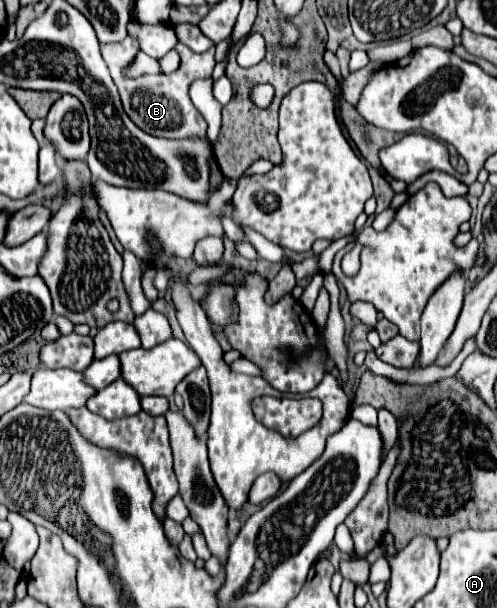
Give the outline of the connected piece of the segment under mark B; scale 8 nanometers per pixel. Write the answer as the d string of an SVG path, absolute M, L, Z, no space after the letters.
M127 37L123 45L103 45L101 57L105 59L111 71L111 77L119 89L125 113L139 129L163 139L199 139L207 133L207 121L191 103L189 85L195 79L211 77L213 67L215 67L215 57L213 57L215 49L207 49L205 53L191 53L191 49L187 47L177 47L177 51L181 55L181 65L177 71L169 75L143 75L133 81L121 75L121 69L129 65L129 61L133 61L133 57L137 55L135 41L131 41L131 37Z

